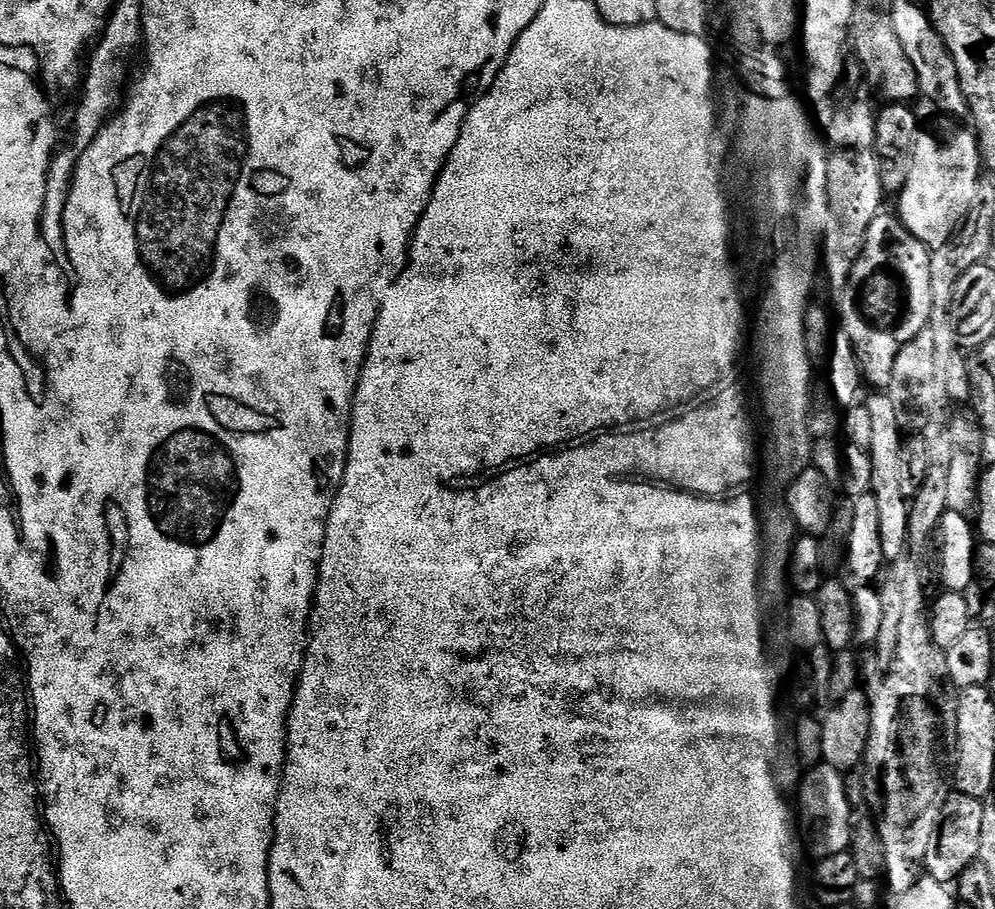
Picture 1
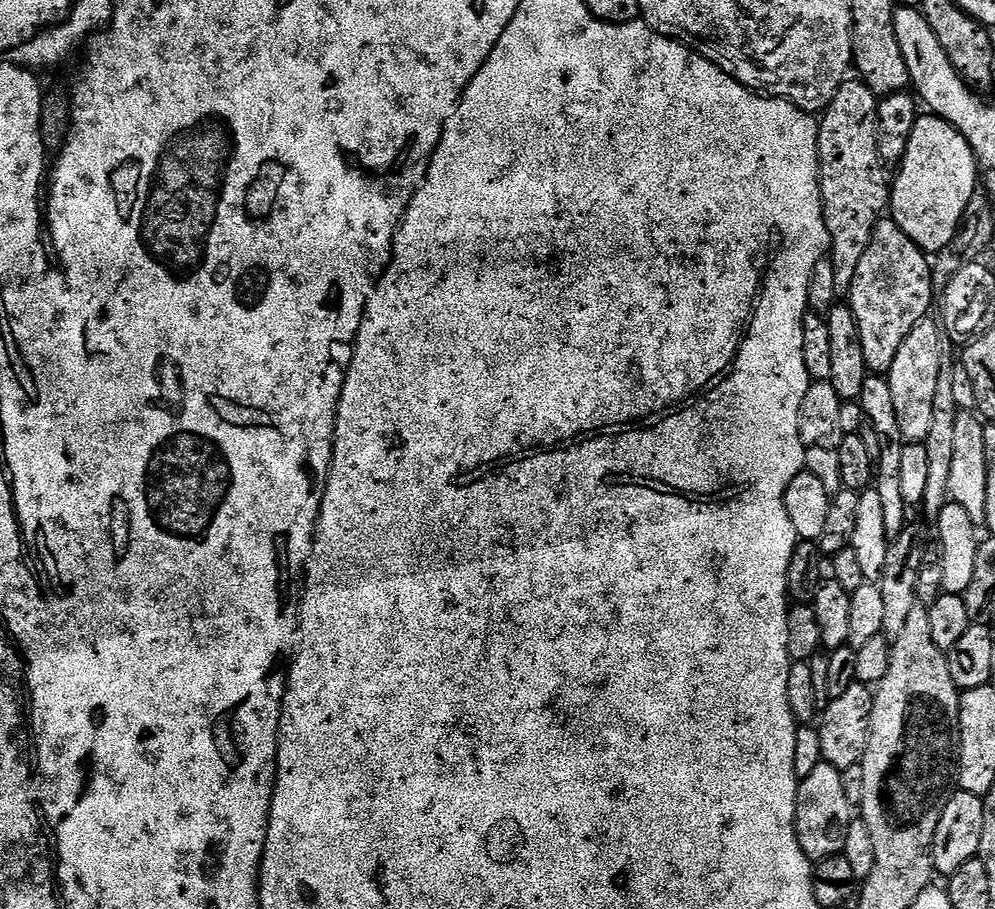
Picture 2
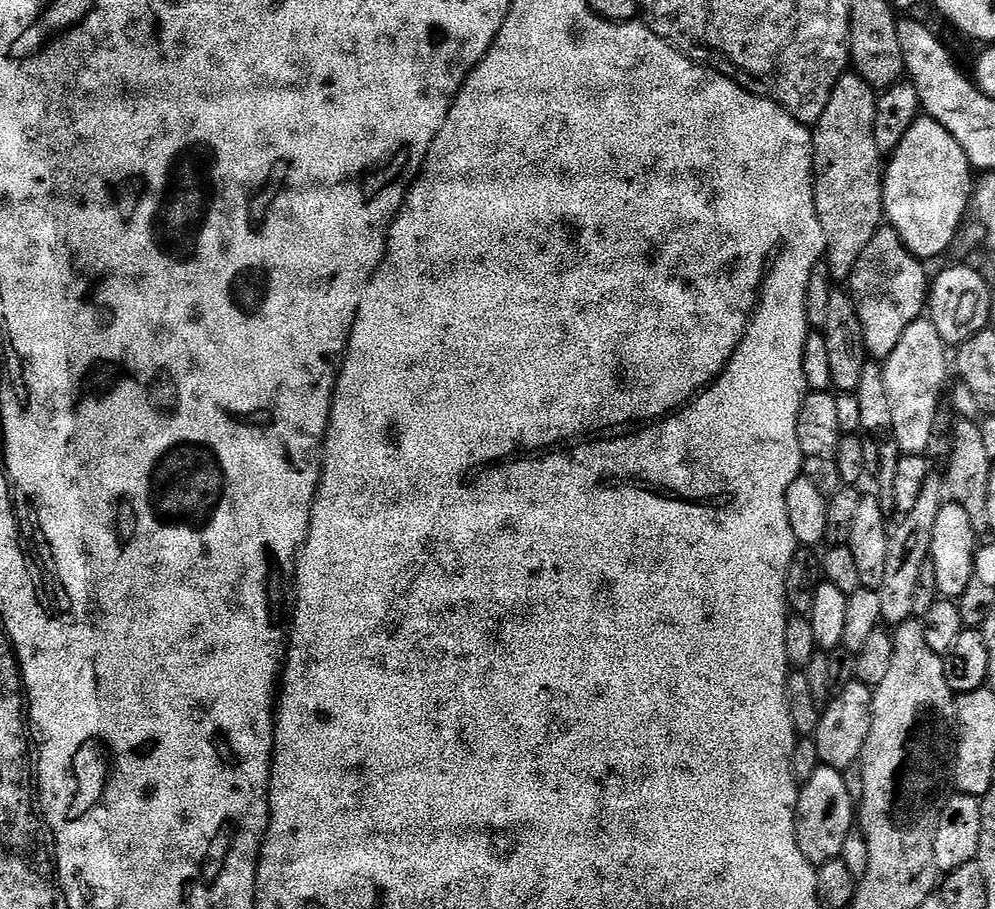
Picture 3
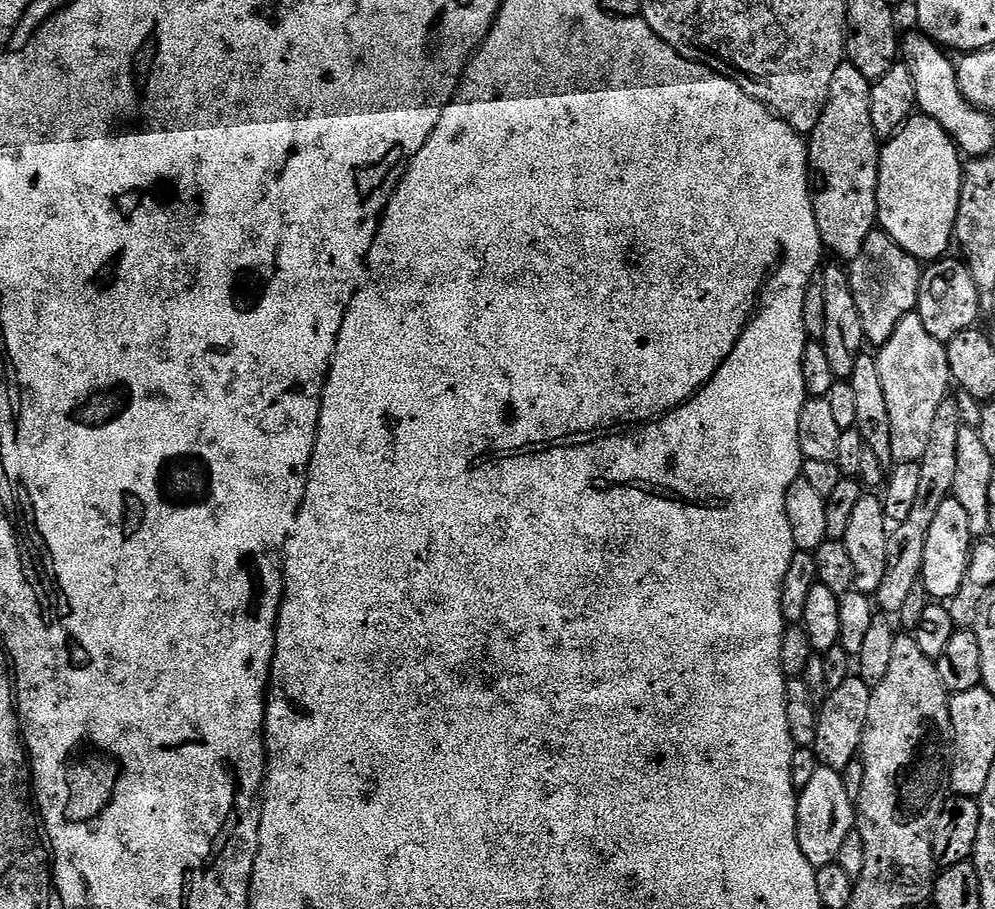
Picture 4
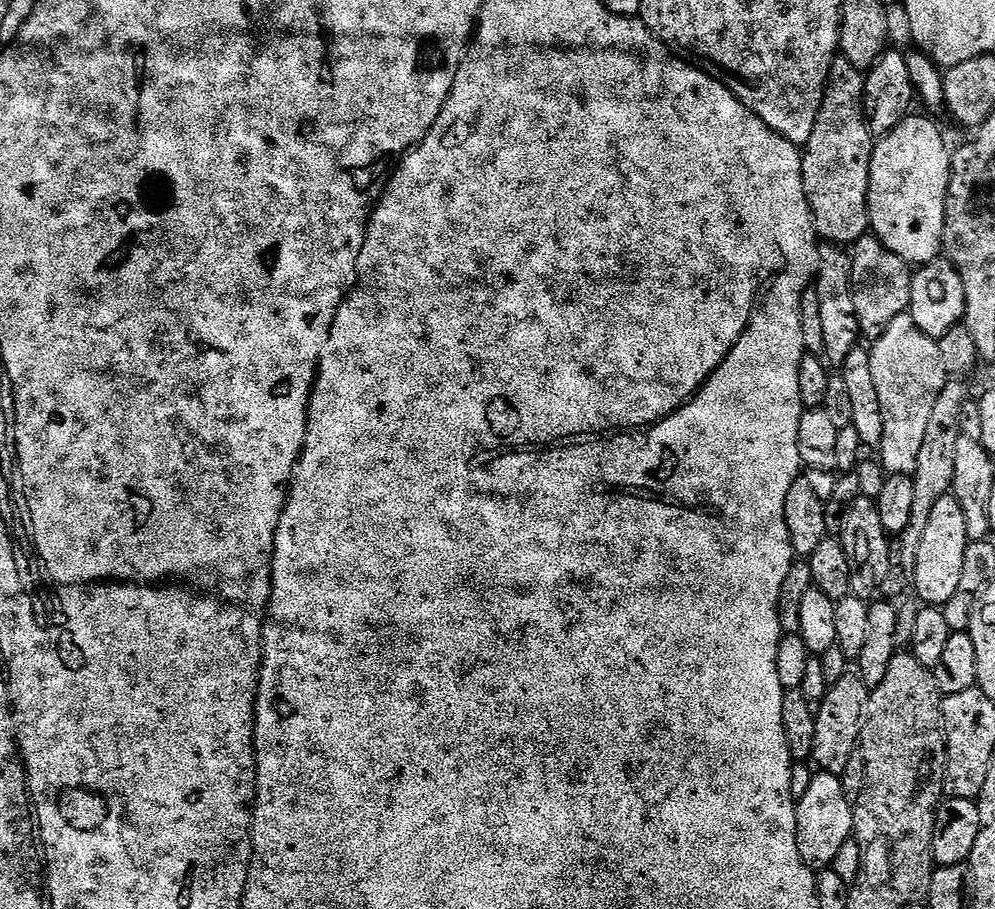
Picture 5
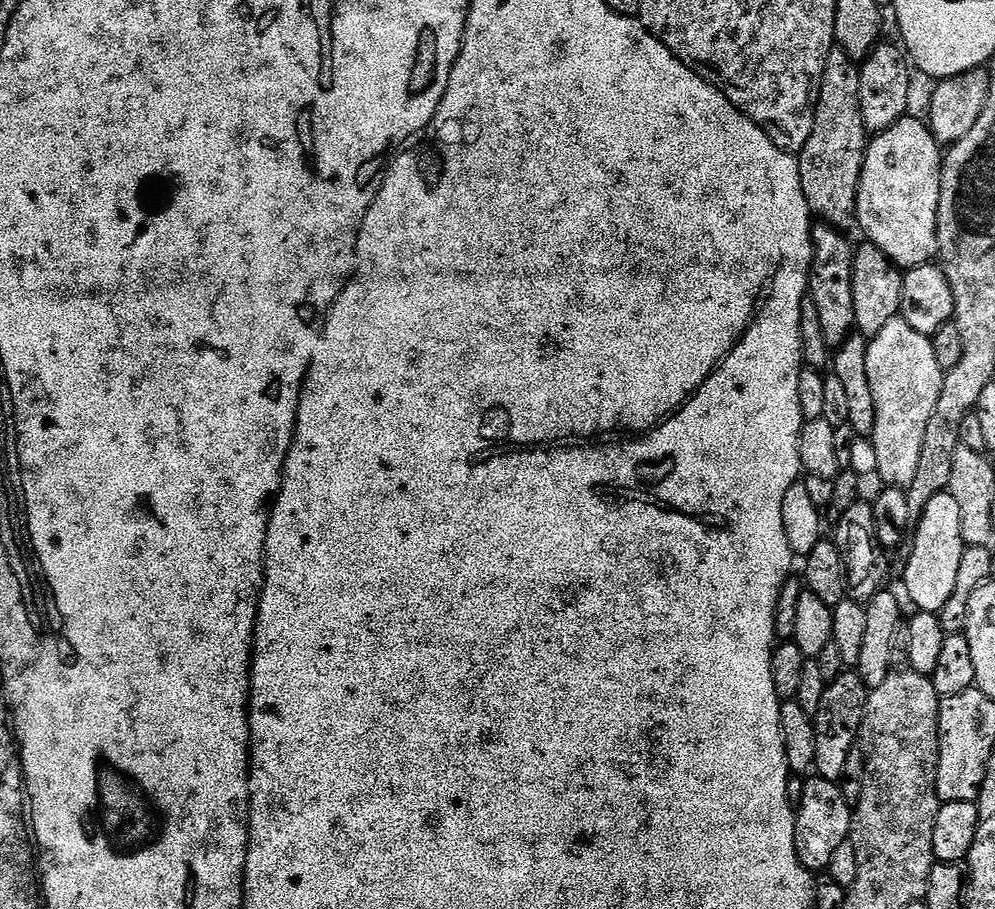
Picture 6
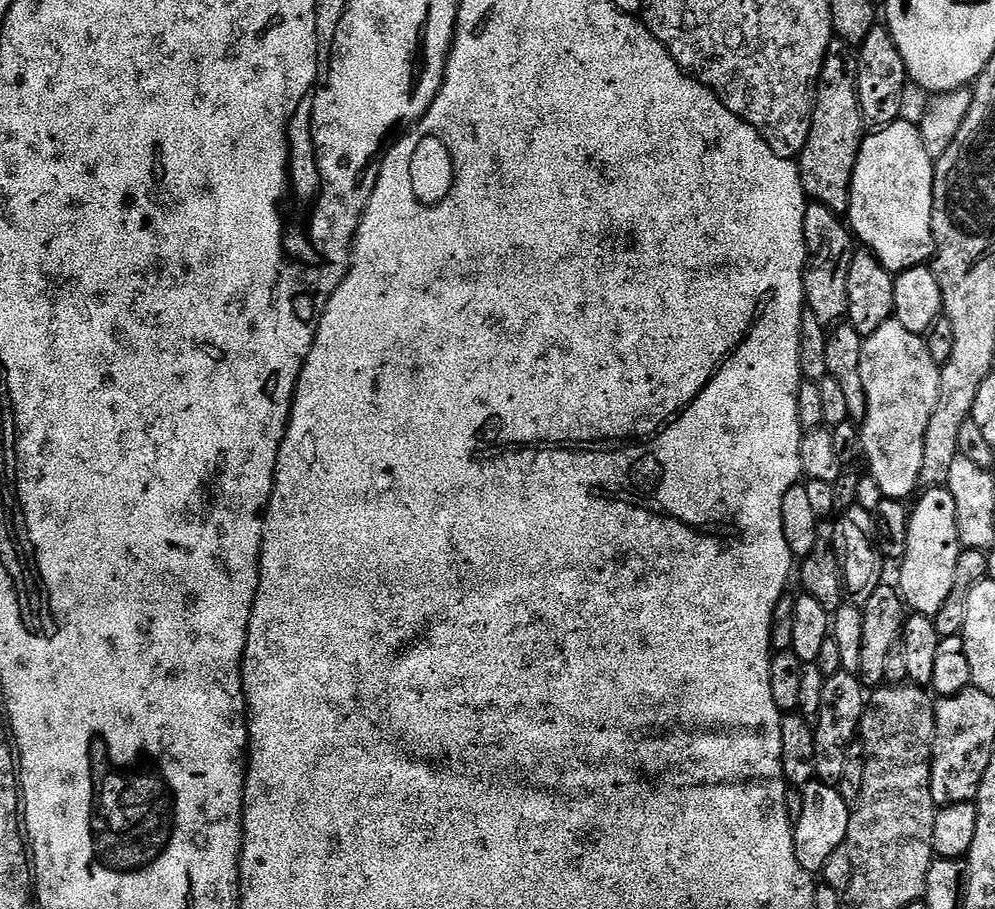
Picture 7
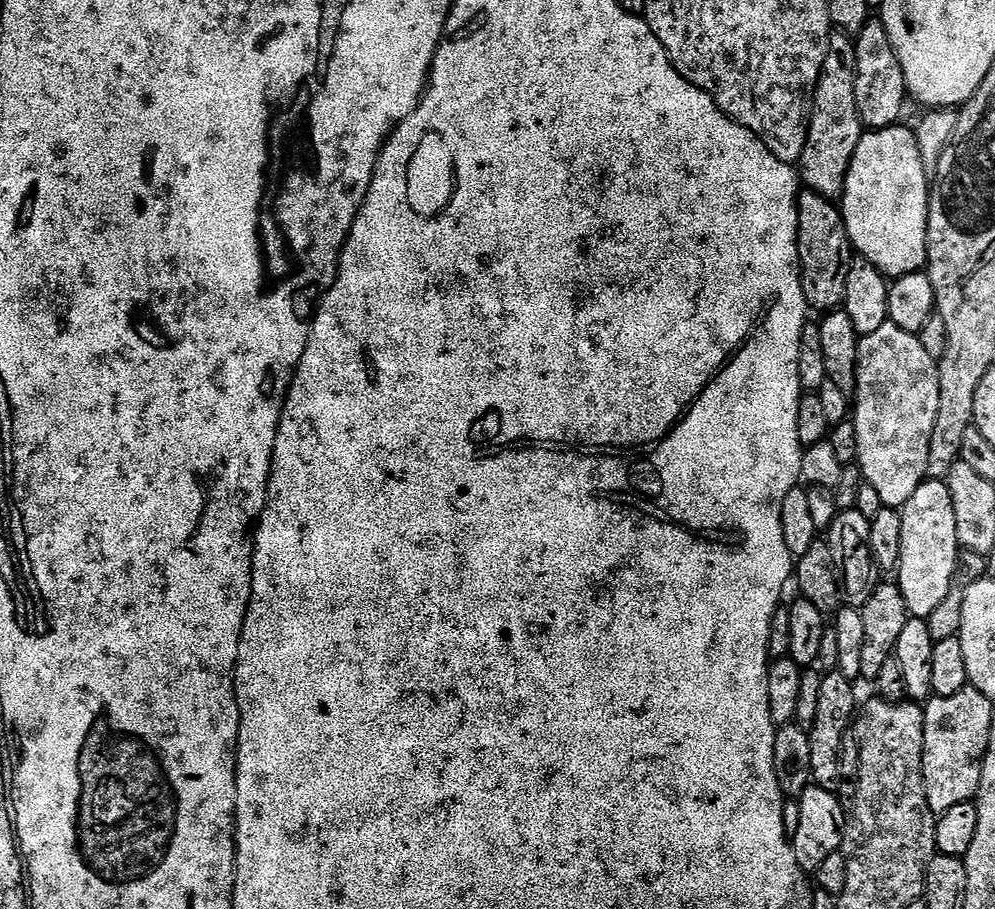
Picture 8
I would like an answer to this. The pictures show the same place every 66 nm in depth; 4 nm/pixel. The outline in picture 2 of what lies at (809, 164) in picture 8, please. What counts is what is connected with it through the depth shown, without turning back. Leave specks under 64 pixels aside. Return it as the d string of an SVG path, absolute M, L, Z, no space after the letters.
M859 78L845 79L844 85L834 94L830 106L824 109L819 117L820 133L818 134L818 154L820 155L820 196L824 207L824 221L830 241L830 259L834 266L834 286L837 297L847 297L852 289L854 274L862 254L870 246L870 238L876 225L890 208L890 176L887 176L885 165L878 154L876 141L876 106L877 96L864 85Z

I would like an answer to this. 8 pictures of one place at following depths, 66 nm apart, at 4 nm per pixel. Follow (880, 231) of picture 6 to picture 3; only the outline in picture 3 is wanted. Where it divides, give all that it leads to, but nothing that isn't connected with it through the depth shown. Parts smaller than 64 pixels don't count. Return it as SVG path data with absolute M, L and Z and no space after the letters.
M927 114L917 116L914 126L906 130L906 138L890 153L884 170L884 215L902 242L921 261L951 249L956 235L970 212L974 191L974 169L962 146L954 142L954 134Z

